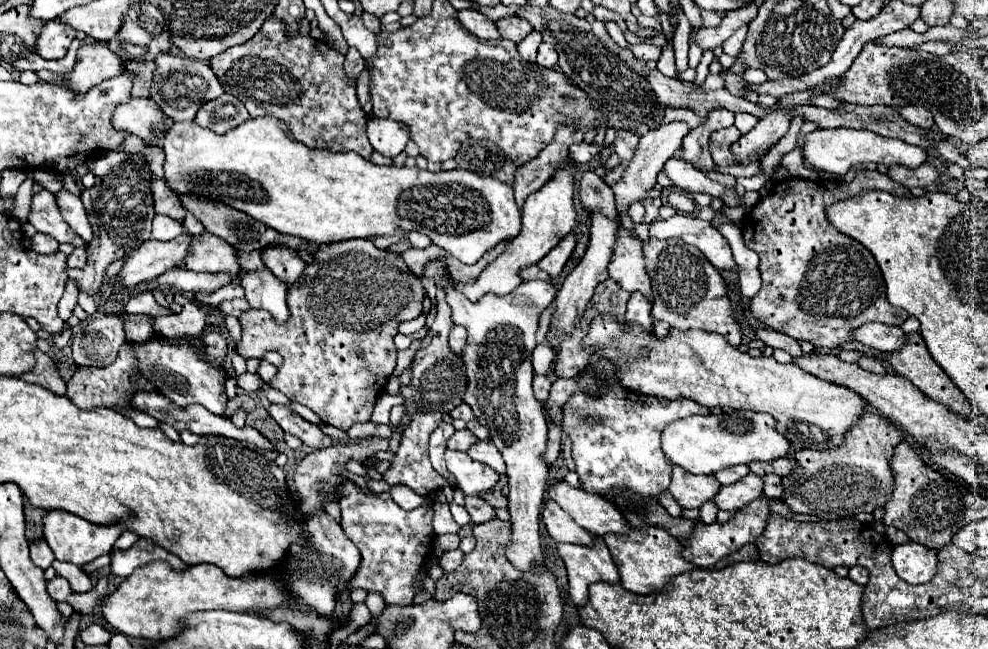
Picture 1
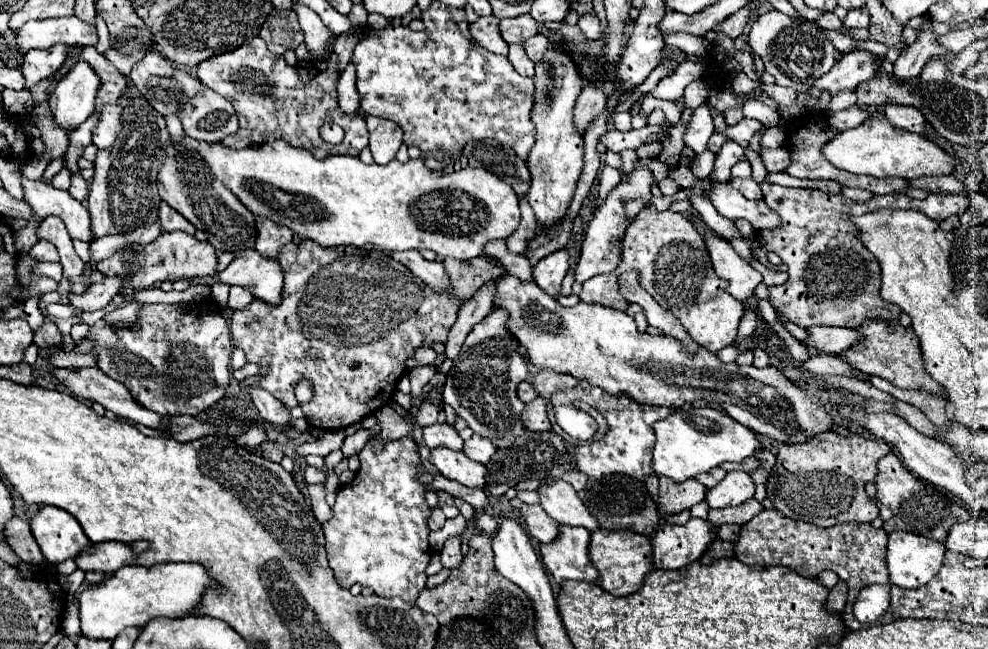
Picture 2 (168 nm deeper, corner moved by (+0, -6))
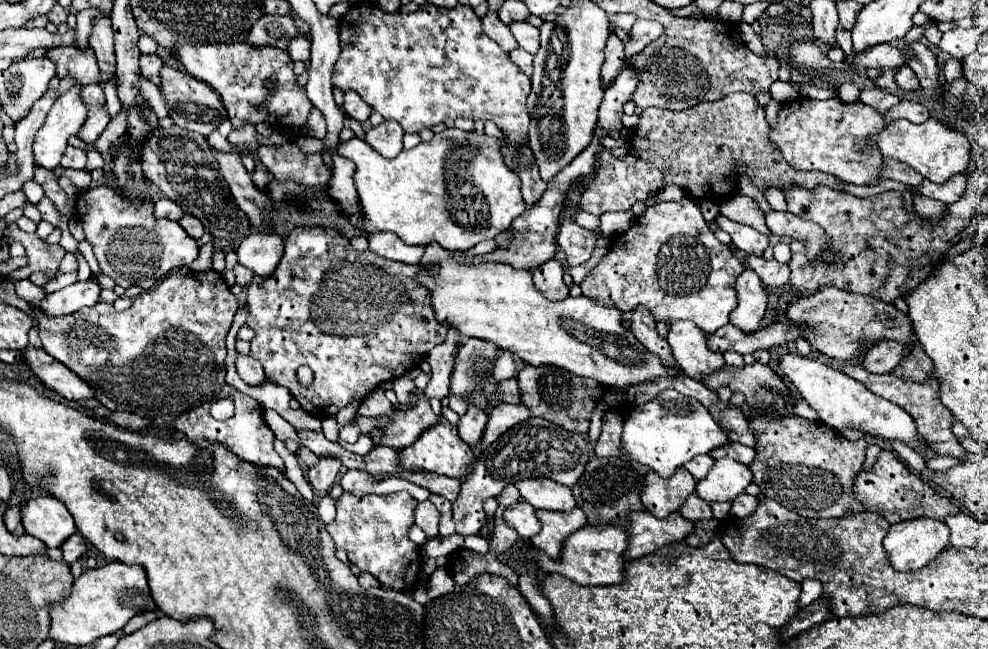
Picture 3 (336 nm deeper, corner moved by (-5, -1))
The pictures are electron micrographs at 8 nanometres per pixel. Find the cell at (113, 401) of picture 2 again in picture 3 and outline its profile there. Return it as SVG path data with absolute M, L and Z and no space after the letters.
M26 348L24 360L34 370L34 374L50 390L58 392L60 396L64 396L68 400L92 400L94 398L94 388L84 384L84 380L80 376L74 376L74 372L70 372L70 368L64 368L64 364L54 360L44 350Z

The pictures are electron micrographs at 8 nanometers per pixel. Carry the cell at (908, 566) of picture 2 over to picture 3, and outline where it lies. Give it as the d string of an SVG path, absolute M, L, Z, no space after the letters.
M916 518L916 520L906 520L900 524L890 526L886 538L884 538L884 548L888 554L890 564L896 568L896 572L916 572L930 564L930 560L936 560L936 556L946 550L948 544L948 526L938 520L930 518Z

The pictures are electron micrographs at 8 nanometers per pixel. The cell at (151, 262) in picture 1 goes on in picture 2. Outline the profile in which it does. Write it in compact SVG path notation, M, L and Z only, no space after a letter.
M107 277L101 283L89 285L85 289L85 293L81 293L81 295L69 293L67 299L69 299L69 305L73 305L77 313L83 313L83 311L95 311L95 309L107 307L107 303L111 301L111 297L117 295L117 293L121 293L121 291L123 291L121 279L119 277L115 277L115 279Z

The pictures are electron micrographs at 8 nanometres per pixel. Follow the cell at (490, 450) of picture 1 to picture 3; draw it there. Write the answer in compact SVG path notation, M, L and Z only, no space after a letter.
M470 406L468 412L464 416L460 416L460 424L458 424L460 438L474 448L474 444L478 444L478 440L482 440L482 432L486 430L486 420L488 420L488 416L480 408Z

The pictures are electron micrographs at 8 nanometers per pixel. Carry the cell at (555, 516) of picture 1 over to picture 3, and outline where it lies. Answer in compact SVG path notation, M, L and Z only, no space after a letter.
M524 500L508 508L504 512L504 520L524 538L532 538L542 530L542 524L538 524L538 518L536 518L536 508L532 504L526 504Z

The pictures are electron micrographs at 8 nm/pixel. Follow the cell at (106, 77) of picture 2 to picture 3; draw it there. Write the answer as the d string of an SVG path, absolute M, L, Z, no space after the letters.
M60 46L60 48L50 48L46 52L58 66L58 76L70 76L70 70L74 70L74 78L86 86L86 84L100 84L102 74L94 56L94 50L88 46L84 50L76 46Z

